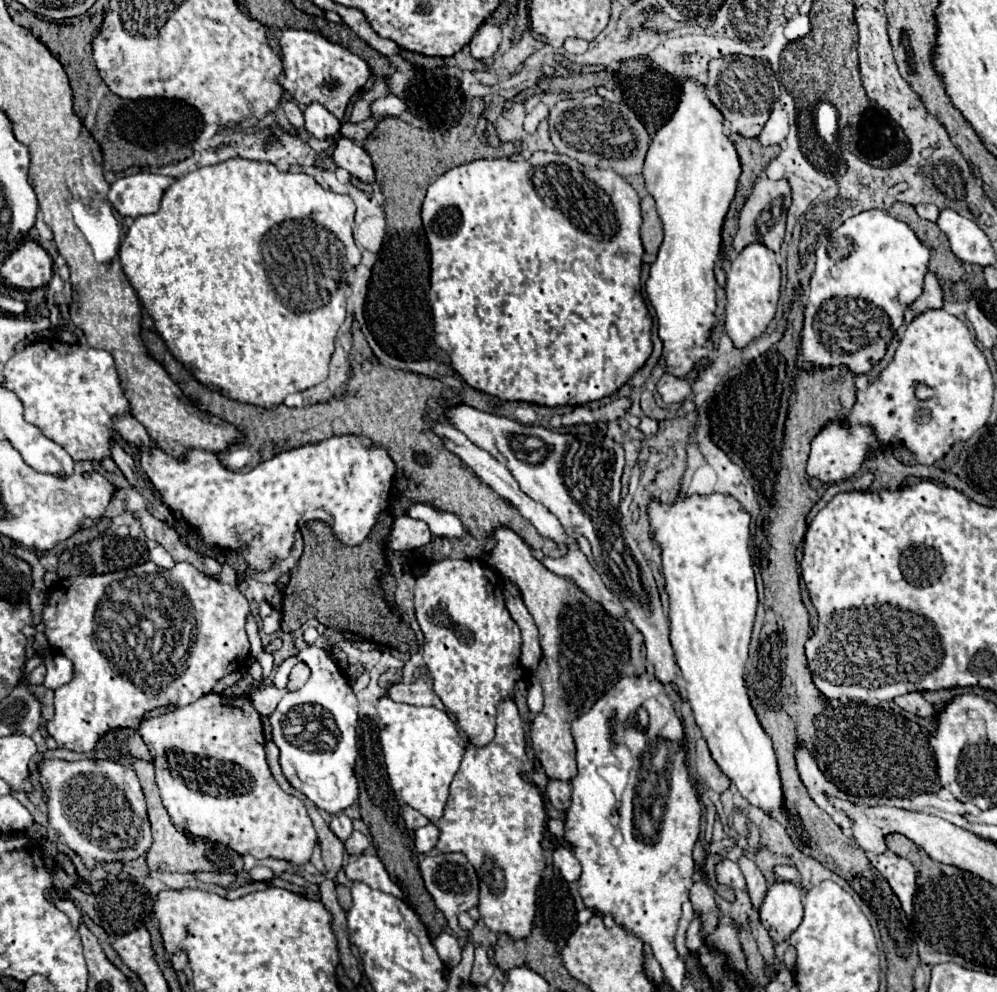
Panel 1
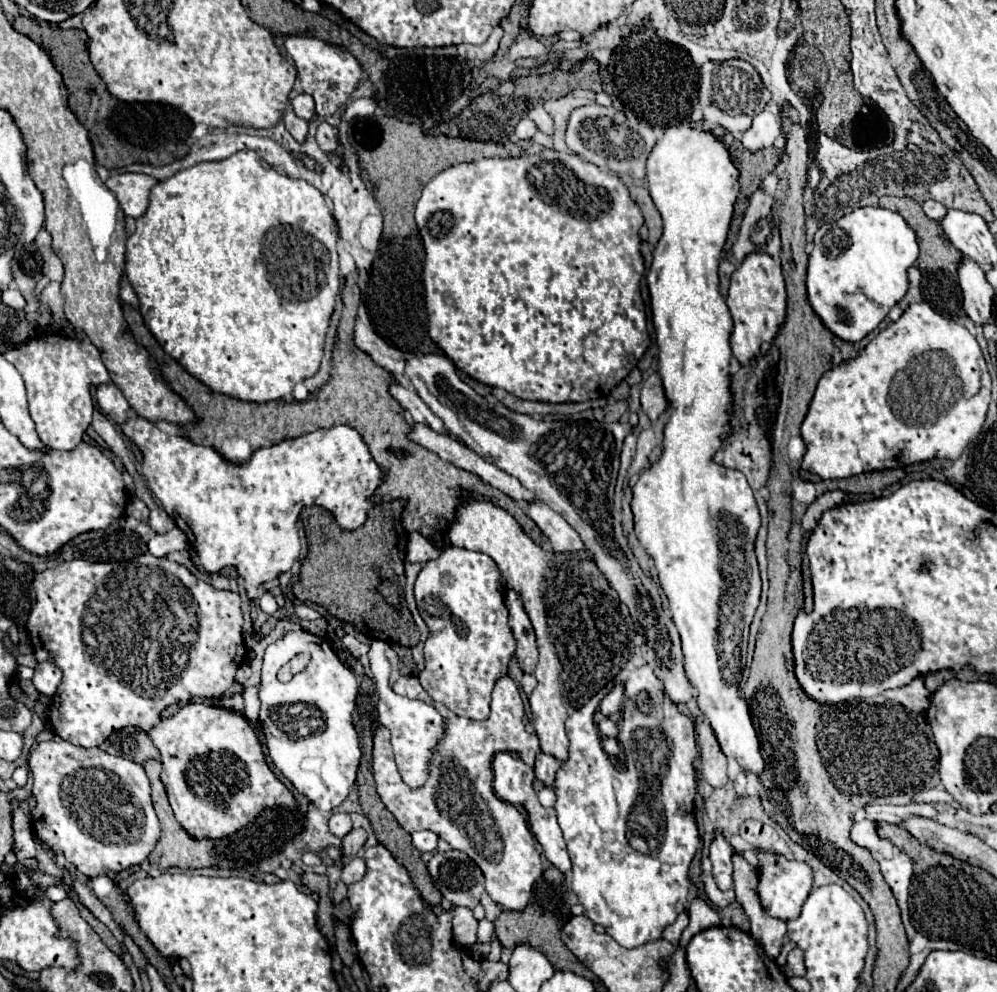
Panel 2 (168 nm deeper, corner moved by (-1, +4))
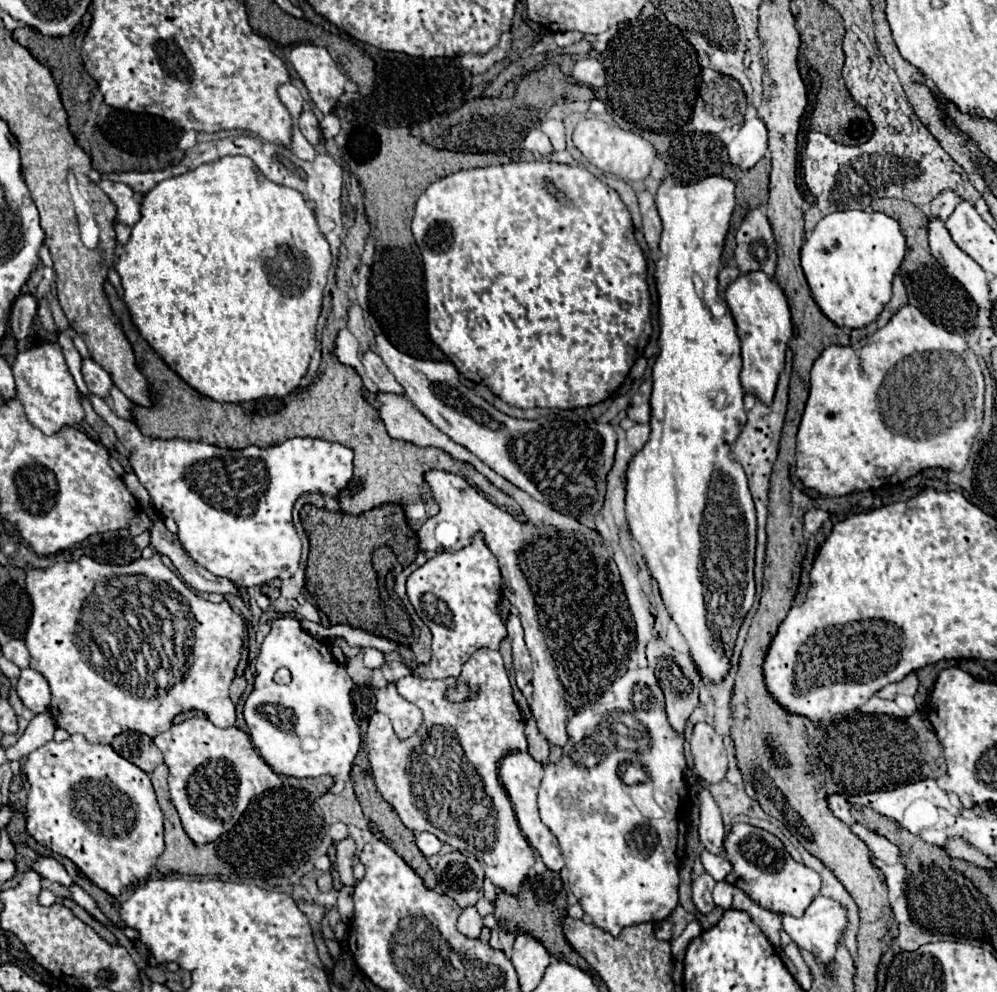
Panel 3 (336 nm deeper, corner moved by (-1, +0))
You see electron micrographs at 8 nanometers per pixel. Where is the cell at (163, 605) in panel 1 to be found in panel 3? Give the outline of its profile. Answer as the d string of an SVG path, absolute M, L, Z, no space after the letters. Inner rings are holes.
M153 554L153 558L149 558L149 560L141 558L137 562L125 565L99 563L89 556L81 556L75 562L55 562L49 568L29 568L27 570L27 592L29 592L31 602L33 602L33 614L31 614L27 634L25 634L25 644L27 644L27 650L31 654L31 668L41 672L43 678L51 686L51 696L53 696L51 714L53 714L59 728L67 730L69 734L83 734L93 744L111 744L117 734L127 732L127 730L143 732L151 738L155 738L157 734L169 730L173 724L173 718L185 710L205 712L209 722L219 726L219 728L235 726L235 704L229 700L229 686L235 678L235 668L237 668L239 658L241 658L247 624L237 612L231 610L231 606L227 602L211 604L211 602L199 598L175 572L171 572L161 562L159 554ZM151 590L159 592L157 602L155 602L157 610L151 610L151 602L149 602Z

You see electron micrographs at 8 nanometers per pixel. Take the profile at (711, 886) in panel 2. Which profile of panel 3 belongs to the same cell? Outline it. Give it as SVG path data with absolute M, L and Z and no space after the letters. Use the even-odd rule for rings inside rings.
M701 874L697 880L693 880L693 902L701 914L709 914L715 908L711 898L713 886L715 880L709 874Z

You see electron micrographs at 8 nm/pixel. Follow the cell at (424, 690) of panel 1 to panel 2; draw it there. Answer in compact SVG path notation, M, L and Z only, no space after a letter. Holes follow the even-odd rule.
M401 676L393 684L393 692L423 700L437 708L441 716L445 716L447 732L445 744L441 744L441 748L437 748L437 756L433 756L429 784L419 790L409 790L397 772L389 732L379 728L373 738L373 774L377 794L407 832L431 830L441 840L449 842L453 850L465 852L481 868L487 894L493 902L497 902L503 910L523 912L531 900L533 884L543 874L541 854L537 852L537 840L529 830L527 814L515 804L503 802L495 796L491 768L493 758L499 752L517 752L529 766L534 766L536 755L540 752L537 735L525 732L525 708L515 682L509 676L497 680L491 698L491 716L481 722L461 718L445 704L431 700L417 676Z

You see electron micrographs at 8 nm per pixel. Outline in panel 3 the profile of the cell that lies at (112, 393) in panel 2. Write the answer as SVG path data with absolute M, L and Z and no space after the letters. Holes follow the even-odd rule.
M83 358L83 368L81 368L81 372L83 372L83 380L85 380L87 388L89 388L93 394L97 394L97 396L101 396L101 398L109 396L109 388L113 386L111 376L109 376L97 362L93 362L91 358Z

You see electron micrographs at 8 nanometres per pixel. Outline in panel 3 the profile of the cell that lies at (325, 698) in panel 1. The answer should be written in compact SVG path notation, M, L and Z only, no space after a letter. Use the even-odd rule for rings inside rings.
M283 616L271 622L271 632L265 636L255 660L255 672L257 674L255 674L253 692L247 696L243 708L243 718L249 726L249 734L255 748L261 752L265 762L277 774L285 774L293 778L317 778L329 774L333 778L331 792L339 794L345 782L349 780L353 758L361 744L359 726L353 718L353 704L351 704L353 680L347 674L347 670L335 662L327 644L315 640L299 626L297 618ZM281 666L289 668L291 672L291 682L285 686L273 682L273 674Z

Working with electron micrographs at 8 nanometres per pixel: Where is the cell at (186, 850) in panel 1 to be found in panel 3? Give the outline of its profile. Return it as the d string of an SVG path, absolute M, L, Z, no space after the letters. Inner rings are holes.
M159 764L155 768L155 772L151 774L151 782L153 782L153 788L155 788L155 794L157 794L157 800L159 800L159 806L165 814L165 852L159 856L157 860L157 870L161 874L167 874L167 872L179 872L179 874L199 874L199 876L205 876L205 874L227 874L227 864L219 858L215 858L215 846L213 844L205 844L201 848L195 846L195 842L185 834L183 826L181 826L181 820L177 816L177 810L175 806L171 804L169 800L169 788L167 788L167 776L169 776L169 770L165 764Z

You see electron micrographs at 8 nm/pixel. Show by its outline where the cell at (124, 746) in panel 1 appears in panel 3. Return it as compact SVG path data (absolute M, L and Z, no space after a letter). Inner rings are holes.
M125 732L125 734L121 734L113 742L113 748L121 756L125 756L129 762L133 762L141 770L145 770L147 774L151 774L163 762L161 750L153 744L153 740L149 736L139 734L139 732Z

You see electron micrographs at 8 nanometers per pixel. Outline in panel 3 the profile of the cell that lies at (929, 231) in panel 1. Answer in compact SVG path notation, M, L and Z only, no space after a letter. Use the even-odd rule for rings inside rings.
M875 198L871 202L871 208L877 212L883 212L891 218L895 218L901 226L901 232L905 234L907 240L907 254L905 254L905 264L901 264L899 274L903 276L903 284L907 288L909 304L913 304L913 298L917 300L917 308L935 324L947 328L949 332L957 334L967 334L973 330L975 318L977 318L977 306L965 292L965 288L945 272L945 268L933 260L927 244L927 228L925 228L925 212L919 210L915 204L899 198Z

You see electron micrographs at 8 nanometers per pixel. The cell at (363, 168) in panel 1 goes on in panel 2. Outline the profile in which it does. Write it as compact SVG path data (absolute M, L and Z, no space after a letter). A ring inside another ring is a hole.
M327 122L319 124L317 128L317 144L323 152L327 154L335 154L339 144L341 144L341 138L339 138L339 130L335 126L329 126Z

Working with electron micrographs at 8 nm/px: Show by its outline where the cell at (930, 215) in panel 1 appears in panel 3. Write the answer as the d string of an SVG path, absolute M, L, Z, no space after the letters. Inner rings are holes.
M941 192L939 196L931 200L929 206L931 206L933 216L941 216L941 220L947 220L959 202L961 198L955 192Z

